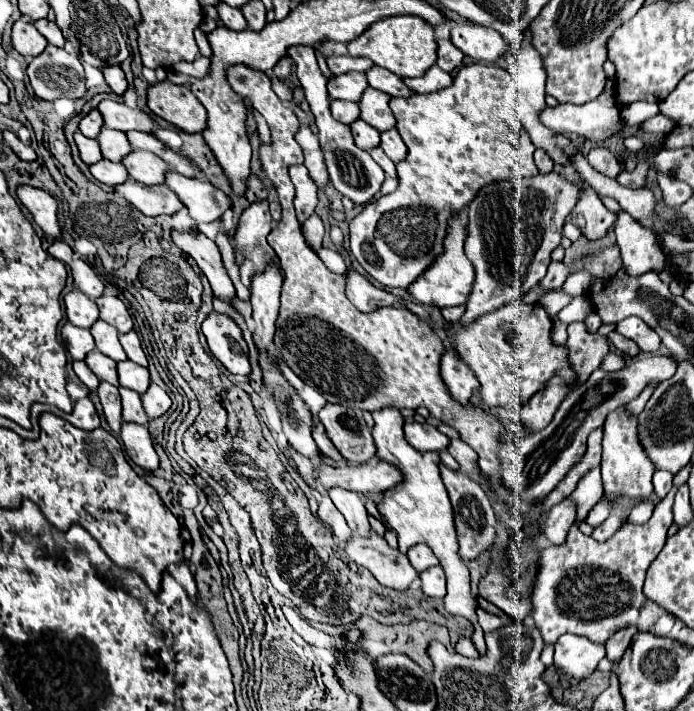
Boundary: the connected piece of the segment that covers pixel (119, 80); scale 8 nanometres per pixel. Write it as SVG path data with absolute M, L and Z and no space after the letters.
M111 66L111 68L105 68L103 70L105 74L105 80L107 84L111 86L111 90L117 94L117 96L123 96L125 90L127 90L127 80L125 80L125 74L119 66Z

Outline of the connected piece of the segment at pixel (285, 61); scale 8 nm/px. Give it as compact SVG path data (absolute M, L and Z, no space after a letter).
M283 56L283 58L279 58L279 62L273 66L273 74L275 74L279 80L287 82L289 76L291 76L291 66L293 66L293 62L289 60L289 56Z

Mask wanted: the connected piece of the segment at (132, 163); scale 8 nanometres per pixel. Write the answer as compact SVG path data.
M133 150L129 156L121 160L129 170L129 176L141 184L163 184L163 174L169 170L167 164L157 158L157 154L149 154L145 150Z

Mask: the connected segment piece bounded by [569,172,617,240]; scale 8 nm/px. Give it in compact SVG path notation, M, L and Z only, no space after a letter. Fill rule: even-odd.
M569 172L569 174L571 174L571 180L577 182L577 184L583 188L583 194L581 194L579 202L577 202L577 206L573 208L573 212L571 212L571 222L573 222L589 240L603 238L605 232L607 232L607 230L613 226L613 222L617 220L617 214L611 214L611 212L603 206L603 202L599 200L597 192L595 192L593 188L589 188L587 184L583 184L575 172Z

